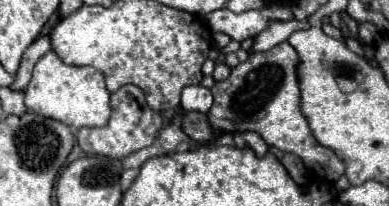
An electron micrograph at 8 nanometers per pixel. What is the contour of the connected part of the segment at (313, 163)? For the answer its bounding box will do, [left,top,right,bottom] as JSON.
[208,42,344,182]

